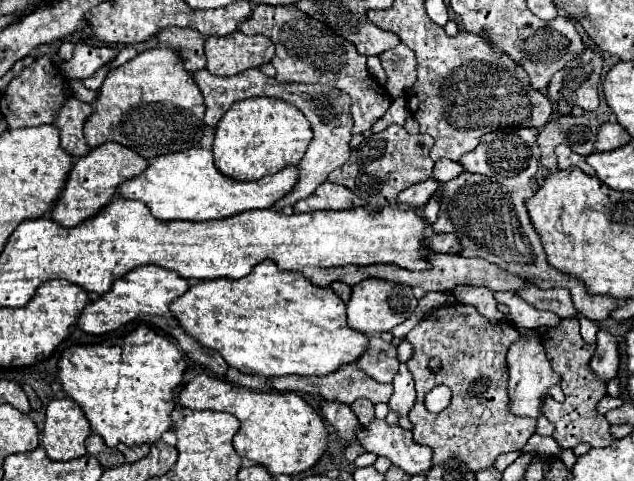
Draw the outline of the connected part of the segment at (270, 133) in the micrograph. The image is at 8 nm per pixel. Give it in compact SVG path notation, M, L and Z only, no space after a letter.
M247 98L247 100L233 104L225 112L225 116L219 120L215 128L215 140L213 140L213 160L215 160L217 170L229 178L259 180L267 174L277 174L289 164L299 164L311 138L313 138L311 126L295 106L283 100L275 100L275 98Z

